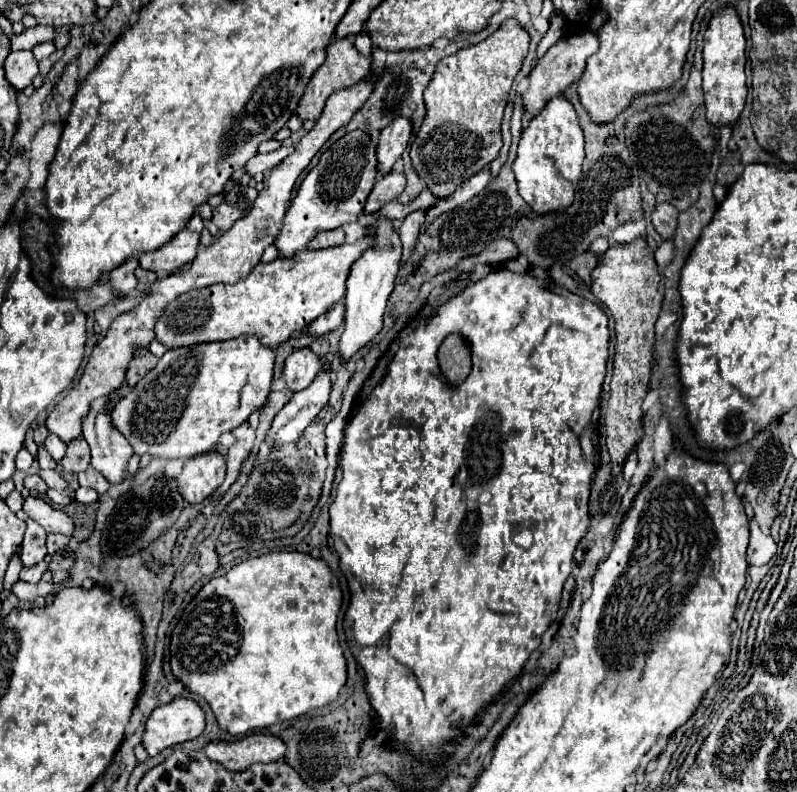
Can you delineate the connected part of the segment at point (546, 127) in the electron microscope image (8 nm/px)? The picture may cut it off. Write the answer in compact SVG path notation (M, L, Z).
M562 95L552 97L540 115L536 115L522 131L522 139L518 143L518 159L514 161L518 193L538 213L566 209L574 201L582 161L584 133L578 125L574 105L568 103L568 99Z

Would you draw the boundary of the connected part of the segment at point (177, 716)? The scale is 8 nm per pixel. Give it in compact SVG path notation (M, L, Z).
M178 697L156 707L150 713L144 731L144 747L148 755L154 757L172 745L198 737L206 727L204 717L202 707L194 699L186 697Z

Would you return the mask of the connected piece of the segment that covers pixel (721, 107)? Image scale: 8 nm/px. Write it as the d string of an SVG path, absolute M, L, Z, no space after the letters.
M732 5L720 7L704 33L704 103L706 103L706 119L712 125L728 125L736 123L746 101L746 37L742 29L742 21Z

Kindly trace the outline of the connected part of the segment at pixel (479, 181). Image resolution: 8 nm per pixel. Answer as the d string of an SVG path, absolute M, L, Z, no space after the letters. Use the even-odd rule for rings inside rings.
M484 169L484 171L476 173L472 179L464 181L464 185L460 185L448 199L444 199L444 201L440 201L436 207L430 207L430 209L428 209L426 221L432 221L432 219L438 217L440 213L444 213L444 211L448 211L448 209L454 209L454 207L470 201L474 195L478 195L482 189L488 187L488 183L492 181L492 177L494 177L494 175L490 173L490 169Z

